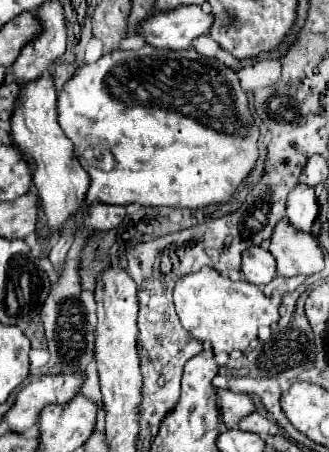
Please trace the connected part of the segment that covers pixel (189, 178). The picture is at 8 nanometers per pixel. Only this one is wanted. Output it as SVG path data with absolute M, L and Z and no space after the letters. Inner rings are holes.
M145 45L139 51L111 51L107 55L103 55L99 61L91 63L91 65L83 65L81 69L77 69L77 75L73 75L63 91L57 97L57 117L59 117L59 125L65 131L65 135L73 141L75 145L75 157L79 159L81 167L89 173L91 177L91 187L87 191L87 205L101 201L101 203L109 203L109 205L129 205L129 203L139 203L139 205L149 205L149 207L179 207L179 209L205 209L209 205L217 205L217 203L229 203L233 199L237 199L239 187L245 183L245 179L249 177L251 169L255 167L257 159L259 159L259 127L249 111L249 101L247 101L247 93L241 89L239 79L235 75L235 71L231 67L227 67L221 61L209 59L199 55L193 49L185 49L185 51L169 51L169 49L155 49L151 45ZM105 145L109 149L109 153L113 155L113 167L107 171L99 165L99 159L103 159L105 155Z

